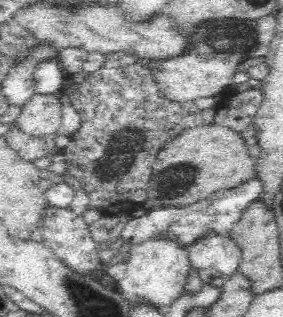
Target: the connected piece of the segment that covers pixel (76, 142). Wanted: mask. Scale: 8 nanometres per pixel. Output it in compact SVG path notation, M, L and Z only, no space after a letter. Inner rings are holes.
M114 54L107 56L107 60L103 67L90 73L69 100L81 121L79 129L69 136L69 143L61 151L65 158L65 171L60 174L65 184L77 181L77 185L82 185L81 189L89 197L88 209L99 211L101 217L137 213L146 199L151 165L162 147L183 131L204 125L201 110L194 102L181 104L162 99L157 94L153 76L135 57Z

